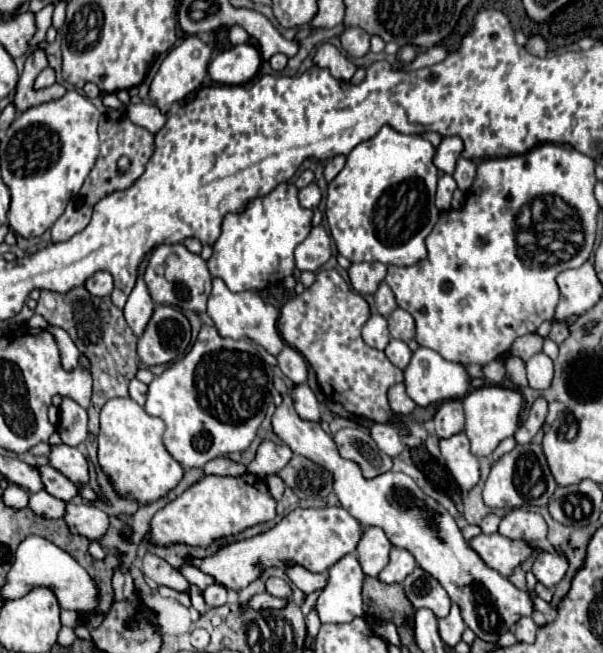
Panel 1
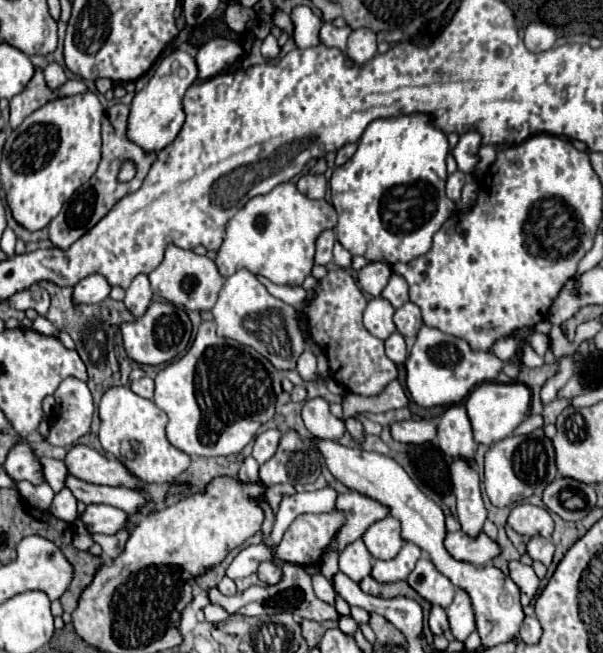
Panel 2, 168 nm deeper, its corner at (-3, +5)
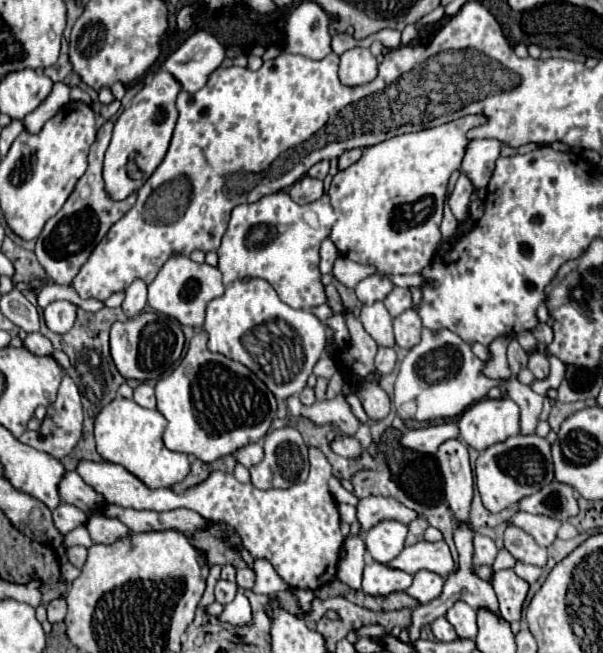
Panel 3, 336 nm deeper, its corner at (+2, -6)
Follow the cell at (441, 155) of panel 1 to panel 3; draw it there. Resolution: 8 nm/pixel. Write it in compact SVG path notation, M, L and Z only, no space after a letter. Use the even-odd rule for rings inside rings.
M476 139L470 143L462 161L462 171L470 177L476 189L484 189L488 185L502 147L504 143L498 139Z

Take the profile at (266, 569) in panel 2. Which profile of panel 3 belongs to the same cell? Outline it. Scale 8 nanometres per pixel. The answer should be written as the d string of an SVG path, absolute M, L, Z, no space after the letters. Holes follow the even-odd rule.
M244 567L244 569L236 571L236 583L242 589L252 589L254 587L254 579L256 579L256 575L254 575L254 571L250 567Z

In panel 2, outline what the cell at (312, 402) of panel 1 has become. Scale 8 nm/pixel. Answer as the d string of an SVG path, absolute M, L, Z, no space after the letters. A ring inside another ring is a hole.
M325 398L305 400L301 416L303 416L307 430L317 438L339 440L345 432L345 424L329 412L329 404Z

